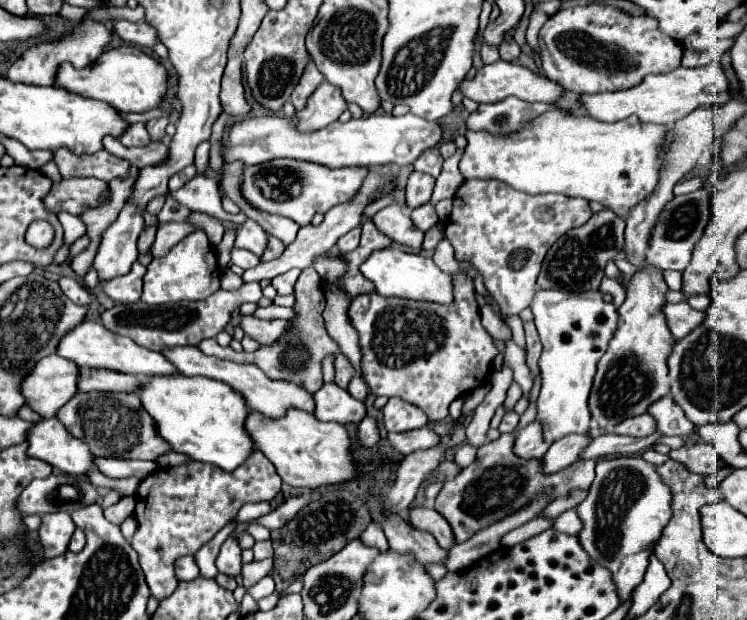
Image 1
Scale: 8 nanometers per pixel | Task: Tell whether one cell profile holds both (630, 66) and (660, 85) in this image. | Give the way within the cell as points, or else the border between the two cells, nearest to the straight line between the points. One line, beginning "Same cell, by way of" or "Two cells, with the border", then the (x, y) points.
Two cells, with the border (581, 95), (628, 90), (638, 86), (648, 75), (667, 74), (667, 72), (671, 72), (671, 70), (675, 70), (675, 68), (681, 65)

